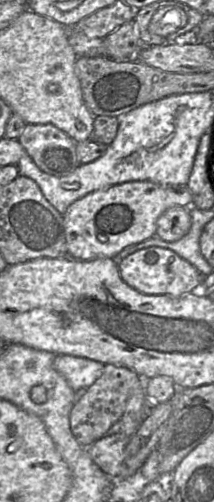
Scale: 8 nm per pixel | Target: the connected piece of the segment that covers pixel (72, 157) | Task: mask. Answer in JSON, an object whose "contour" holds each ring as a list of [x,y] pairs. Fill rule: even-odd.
{"contour":[[[26,123],[18,141],[37,167],[49,175],[63,177],[80,165],[77,142],[52,124]]]}

